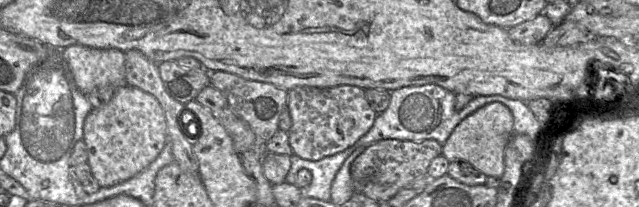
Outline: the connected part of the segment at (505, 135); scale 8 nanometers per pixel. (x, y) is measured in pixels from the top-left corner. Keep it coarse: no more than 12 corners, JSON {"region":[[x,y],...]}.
{"region":[[492,102],[464,118],[442,145],[500,179],[513,135],[508,107]]}

